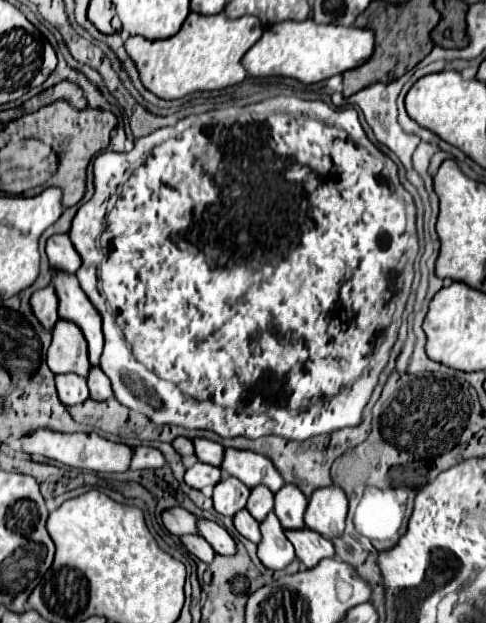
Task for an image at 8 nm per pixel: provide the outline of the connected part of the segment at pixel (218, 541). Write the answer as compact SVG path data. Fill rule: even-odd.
M198 520L198 530L200 530L200 536L206 538L210 542L210 546L222 554L222 556L234 556L236 552L236 542L232 540L232 536L222 528L218 526L216 522L210 522L210 520Z

